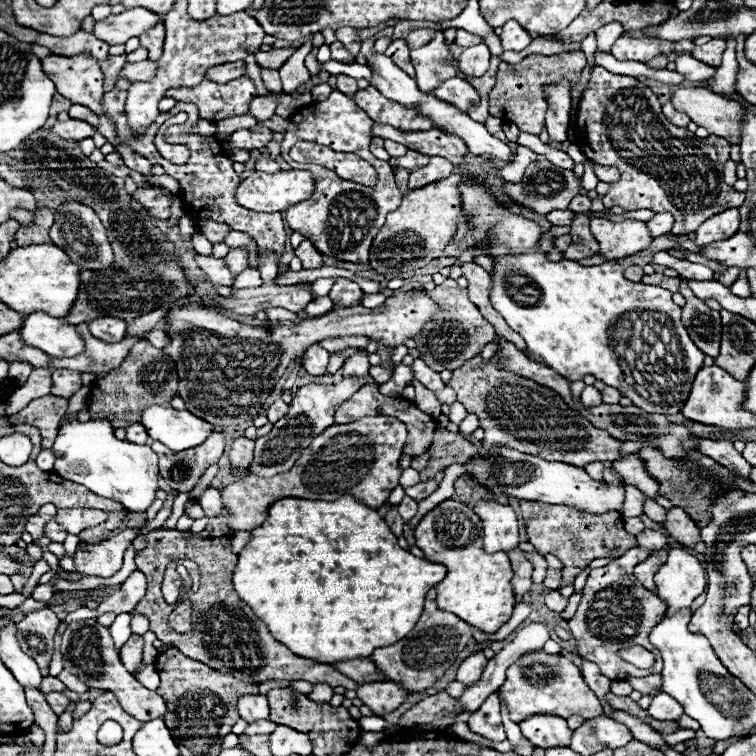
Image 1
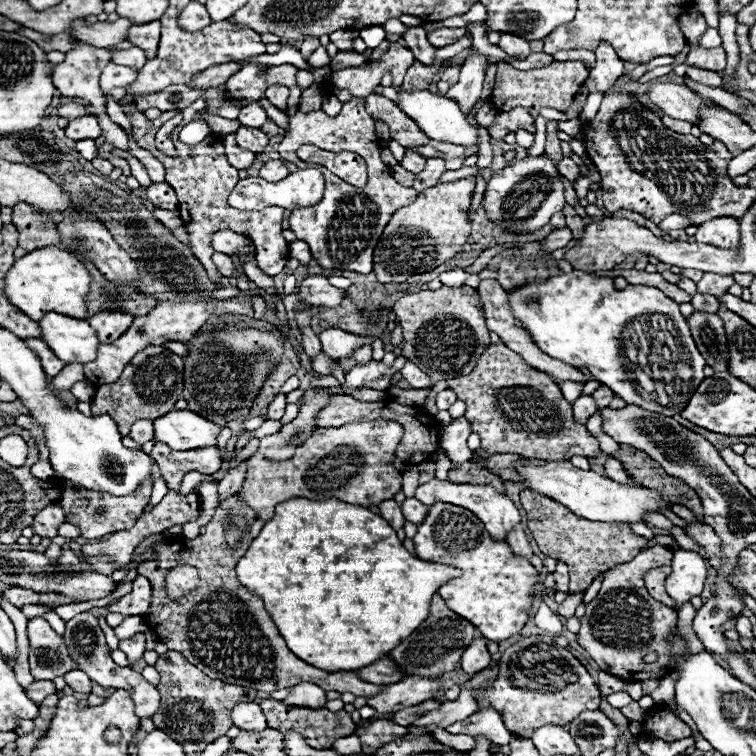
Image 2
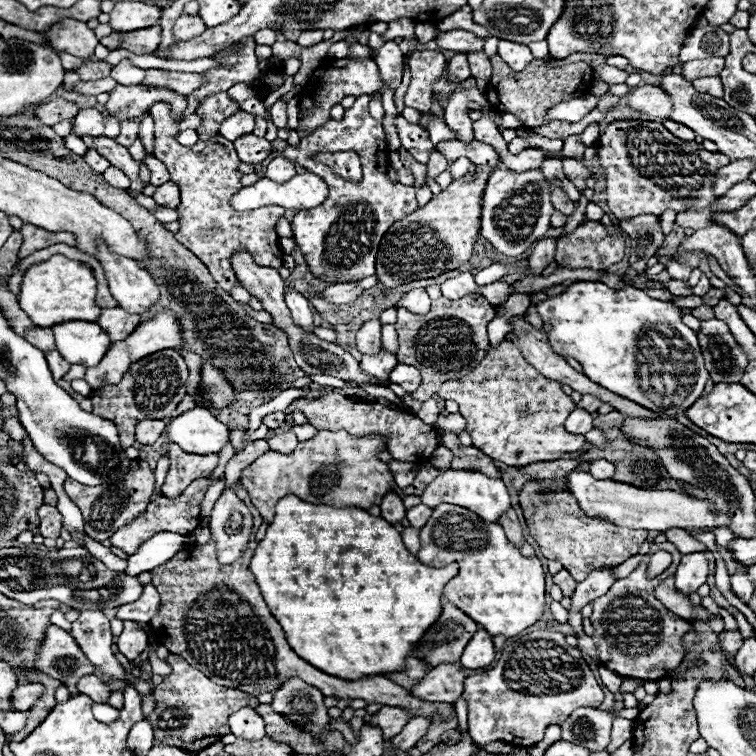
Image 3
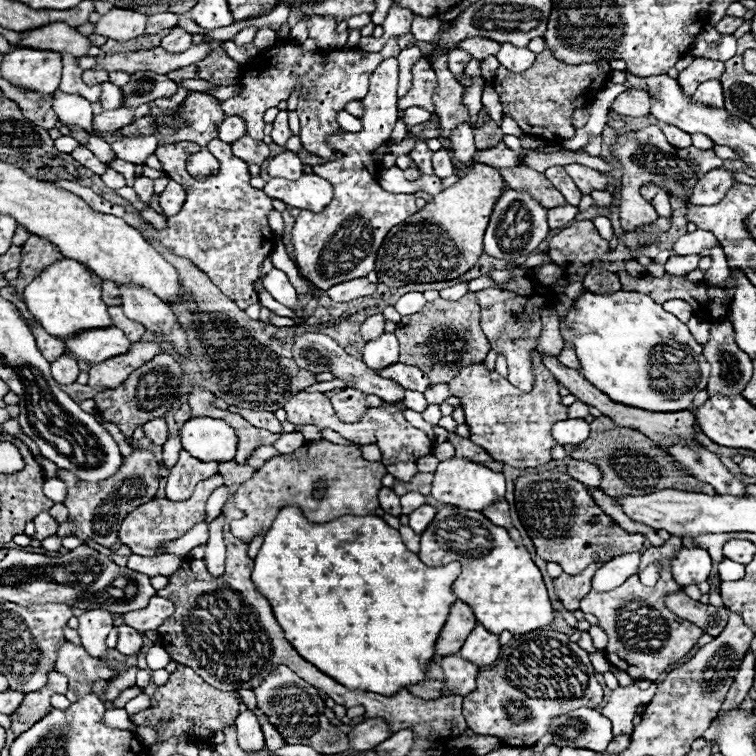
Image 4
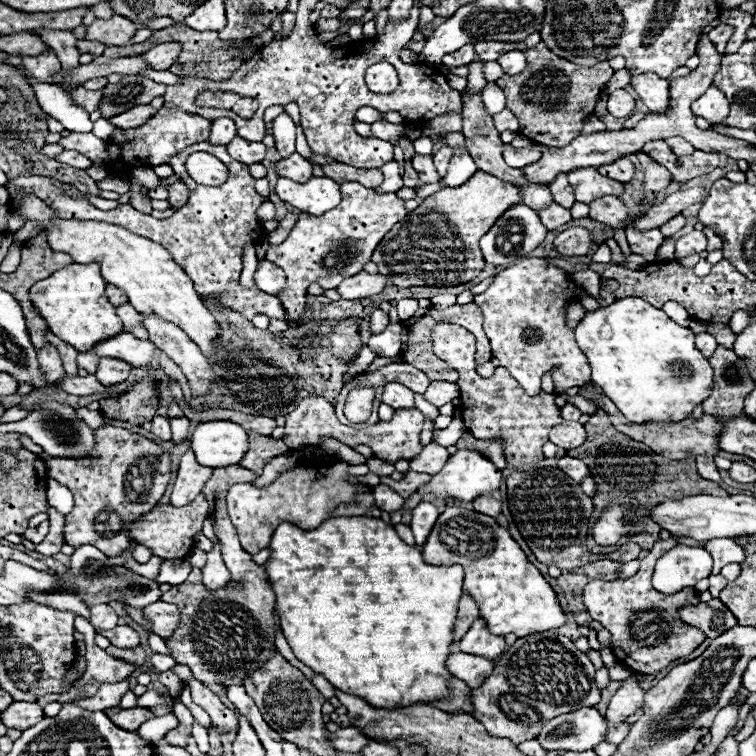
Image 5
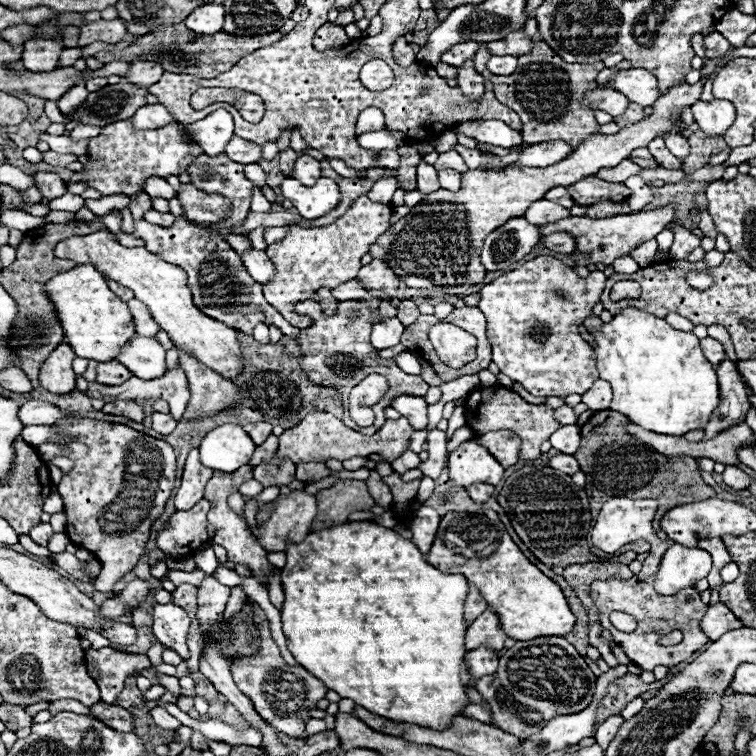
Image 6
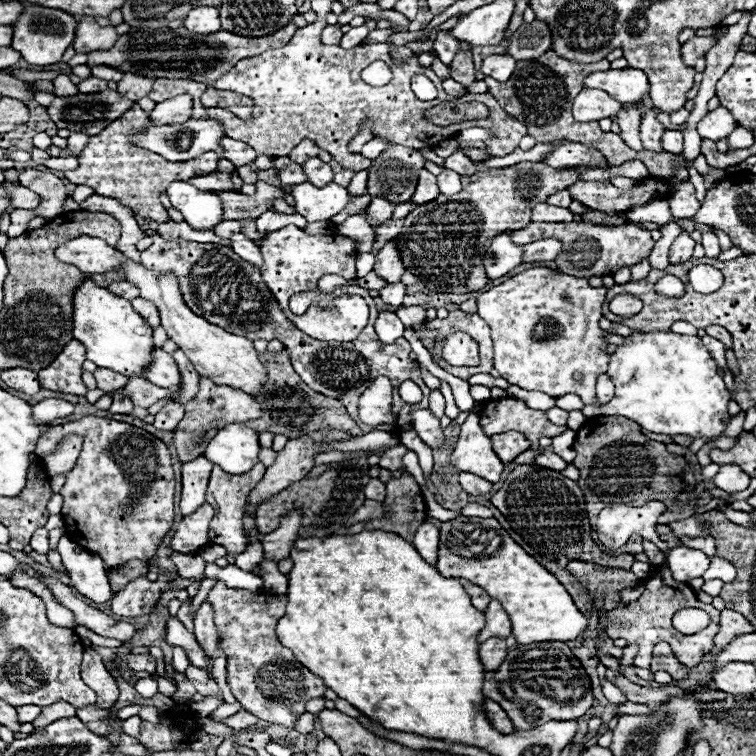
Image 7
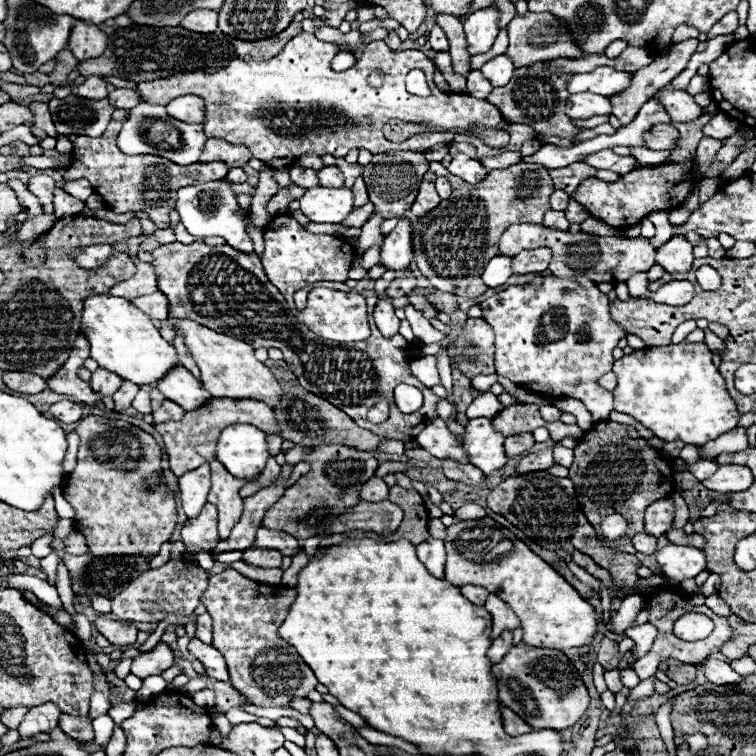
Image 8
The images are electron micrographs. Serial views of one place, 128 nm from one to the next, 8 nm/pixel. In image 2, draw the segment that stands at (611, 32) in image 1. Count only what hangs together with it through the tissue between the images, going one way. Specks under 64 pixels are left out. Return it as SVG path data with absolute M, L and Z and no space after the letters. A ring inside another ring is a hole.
M602 42L596 48L596 66L590 70L586 88L588 92L606 92L624 74L624 62L612 46Z

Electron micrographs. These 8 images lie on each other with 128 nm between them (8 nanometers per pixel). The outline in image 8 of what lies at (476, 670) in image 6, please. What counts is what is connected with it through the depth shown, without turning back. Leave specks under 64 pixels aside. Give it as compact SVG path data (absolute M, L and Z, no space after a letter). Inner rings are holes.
M502 632L502 634L492 642L492 646L488 648L486 656L496 664L496 662L500 662L500 658L508 652L508 648L512 648L512 632Z

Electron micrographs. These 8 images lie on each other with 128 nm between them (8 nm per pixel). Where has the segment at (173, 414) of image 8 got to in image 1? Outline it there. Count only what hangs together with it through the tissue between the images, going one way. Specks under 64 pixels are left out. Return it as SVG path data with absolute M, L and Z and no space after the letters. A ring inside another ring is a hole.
M136 422L136 424L132 424L130 428L126 428L126 440L128 442L134 442L134 444L146 444L146 440L148 440L148 432L144 430L144 426L140 424L140 422Z

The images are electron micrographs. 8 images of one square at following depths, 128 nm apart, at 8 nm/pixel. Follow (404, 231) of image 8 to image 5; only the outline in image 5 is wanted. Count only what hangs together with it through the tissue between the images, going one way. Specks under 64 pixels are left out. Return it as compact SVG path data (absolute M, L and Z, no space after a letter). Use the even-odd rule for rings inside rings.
M366 270L354 274L352 278L344 278L344 282L336 288L342 298L346 300L358 300L358 298L368 298L380 294L388 286L388 278L384 274L370 274Z

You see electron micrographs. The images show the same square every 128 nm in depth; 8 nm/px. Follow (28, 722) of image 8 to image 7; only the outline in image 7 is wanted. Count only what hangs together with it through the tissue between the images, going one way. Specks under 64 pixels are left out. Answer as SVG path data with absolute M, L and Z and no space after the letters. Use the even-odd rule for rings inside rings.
M60 700L60 702L54 702L50 706L44 706L40 716L32 722L32 726L34 728L44 728L44 726L48 726L48 724L60 720L60 718L68 718L68 716L74 716L74 708L68 702Z

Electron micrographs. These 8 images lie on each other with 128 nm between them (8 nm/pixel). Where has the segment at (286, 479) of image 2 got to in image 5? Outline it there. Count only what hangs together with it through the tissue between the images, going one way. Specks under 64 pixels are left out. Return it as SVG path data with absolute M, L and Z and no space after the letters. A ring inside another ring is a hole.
M370 458L368 468L370 468L370 472L374 472L378 476L390 476L394 472L394 464L388 464L388 462L378 460L378 458ZM342 460L322 464L320 468L318 462L310 462L282 474L276 482L264 488L256 488L252 484L234 484L228 490L226 502L228 514L238 530L244 550L250 554L258 554L260 550L268 548L274 530L282 522L290 522L302 530L312 530L328 520L328 514L340 502L350 502L356 496L356 484L346 482L348 466L350 464Z

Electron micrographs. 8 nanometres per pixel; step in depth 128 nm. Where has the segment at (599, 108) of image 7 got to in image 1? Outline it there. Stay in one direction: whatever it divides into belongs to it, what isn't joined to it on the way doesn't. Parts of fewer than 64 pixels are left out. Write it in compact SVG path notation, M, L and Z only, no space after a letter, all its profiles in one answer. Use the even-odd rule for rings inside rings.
M676 88L670 100L678 112L688 114L688 118L704 126L710 134L722 136L730 142L740 142L740 118L742 106L738 102L720 98L706 88Z

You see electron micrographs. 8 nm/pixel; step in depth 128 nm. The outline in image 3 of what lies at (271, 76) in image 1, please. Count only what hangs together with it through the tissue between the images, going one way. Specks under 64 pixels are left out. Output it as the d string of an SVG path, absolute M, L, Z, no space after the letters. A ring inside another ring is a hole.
M276 102L272 108L270 108L270 114L272 114L272 122L276 124L276 128L286 128L286 104L284 102Z

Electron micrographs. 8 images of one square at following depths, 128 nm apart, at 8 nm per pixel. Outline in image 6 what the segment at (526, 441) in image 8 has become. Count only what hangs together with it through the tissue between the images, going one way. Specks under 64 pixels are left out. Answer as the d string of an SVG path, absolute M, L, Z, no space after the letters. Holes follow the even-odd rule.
M496 430L480 436L480 444L490 450L490 454L504 466L512 466L520 456L520 436L510 430Z

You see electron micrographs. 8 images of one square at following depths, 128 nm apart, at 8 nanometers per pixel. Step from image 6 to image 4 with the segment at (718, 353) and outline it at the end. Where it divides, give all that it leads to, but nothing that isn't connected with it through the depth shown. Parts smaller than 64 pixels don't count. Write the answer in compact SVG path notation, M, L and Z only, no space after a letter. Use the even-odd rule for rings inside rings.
M692 316L688 320L688 328L692 330L692 336L696 338L696 342L700 342L702 346L704 346L704 342L708 342L708 336L710 336L710 324L708 322Z

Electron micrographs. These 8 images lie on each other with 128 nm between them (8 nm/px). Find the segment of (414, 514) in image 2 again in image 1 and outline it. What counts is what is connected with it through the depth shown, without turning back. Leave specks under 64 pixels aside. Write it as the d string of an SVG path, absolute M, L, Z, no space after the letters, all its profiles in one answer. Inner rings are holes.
M404 498L402 502L400 502L400 506L398 506L398 512L400 512L400 516L408 522L410 518L414 518L414 514L416 514L416 510L418 510L418 502L416 500L412 500L412 498Z

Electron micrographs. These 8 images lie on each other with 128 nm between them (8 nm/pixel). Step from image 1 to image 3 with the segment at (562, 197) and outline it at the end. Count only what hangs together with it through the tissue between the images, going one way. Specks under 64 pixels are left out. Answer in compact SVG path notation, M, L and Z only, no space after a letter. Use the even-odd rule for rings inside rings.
M500 168L494 170L484 190L482 236L506 256L518 256L526 252L550 228L550 216L554 208L548 186L550 182L544 178L542 170L528 170L522 174Z

